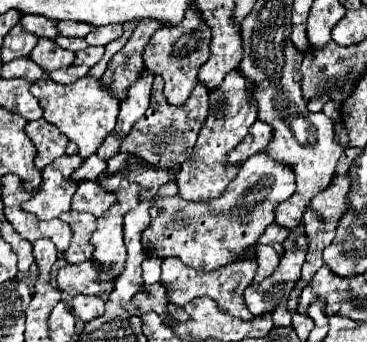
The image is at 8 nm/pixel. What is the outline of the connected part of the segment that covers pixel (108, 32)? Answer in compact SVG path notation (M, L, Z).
M106 25L100 29L92 29L84 39L88 45L106 45L122 35L122 25Z

